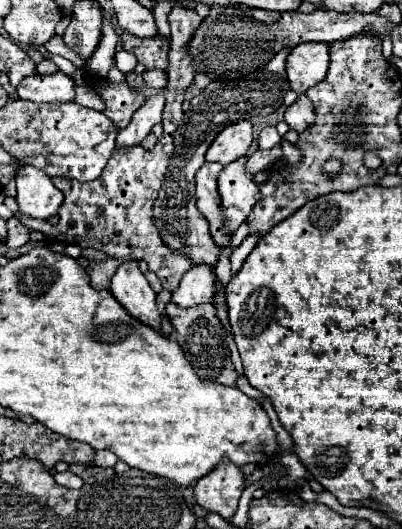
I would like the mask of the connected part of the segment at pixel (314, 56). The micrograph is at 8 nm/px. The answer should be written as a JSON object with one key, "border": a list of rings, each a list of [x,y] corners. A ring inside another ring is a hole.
{"border":[[[299,44],[299,48],[293,48],[287,58],[287,80],[293,92],[305,94],[307,88],[315,86],[319,80],[325,78],[329,68],[329,44]]]}

